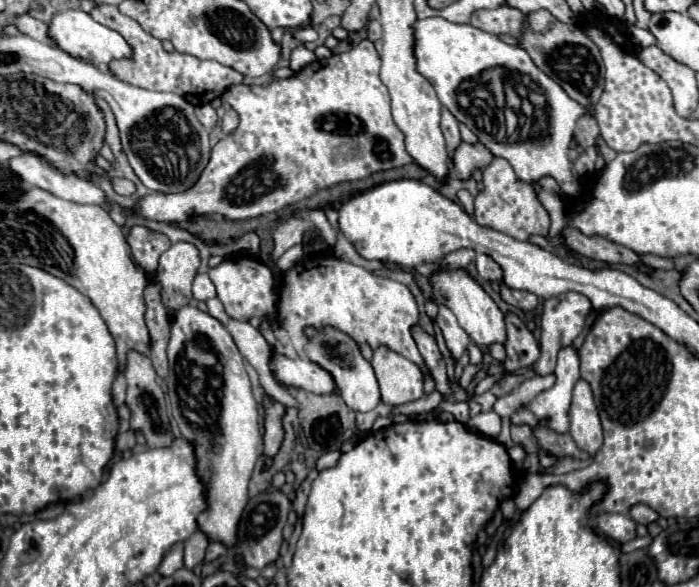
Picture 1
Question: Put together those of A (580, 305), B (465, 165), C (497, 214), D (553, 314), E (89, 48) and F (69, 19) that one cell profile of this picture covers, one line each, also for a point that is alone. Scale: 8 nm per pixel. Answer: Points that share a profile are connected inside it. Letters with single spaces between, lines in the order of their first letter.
A D
B
C
E F

